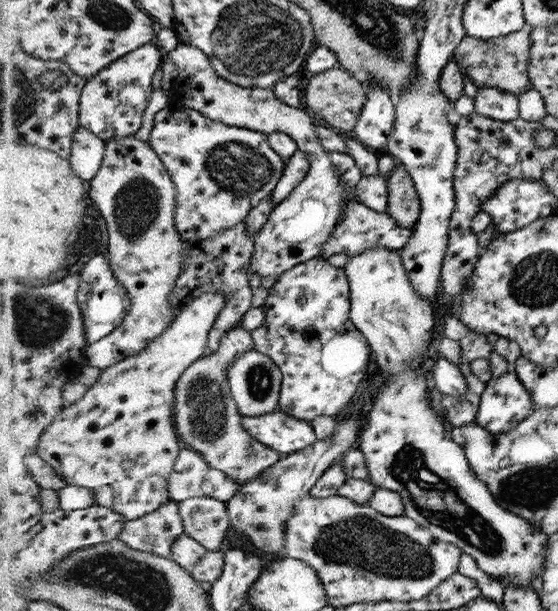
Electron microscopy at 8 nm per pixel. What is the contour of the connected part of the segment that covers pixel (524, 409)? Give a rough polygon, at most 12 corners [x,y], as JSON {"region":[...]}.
{"region":[[514,372],[486,382],[475,422],[509,432],[536,405]]}

